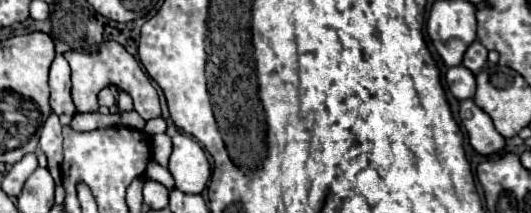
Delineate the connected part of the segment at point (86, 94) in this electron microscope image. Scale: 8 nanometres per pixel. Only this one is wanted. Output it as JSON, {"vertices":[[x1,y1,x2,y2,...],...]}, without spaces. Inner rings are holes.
{"vertices":[[100,42,96,46,82,46,80,50,66,50,64,58,68,60,70,68,72,68,72,98,76,104,78,112,96,112,98,110,98,92,110,84,114,84,118,90,124,90,132,96,134,100,134,110,144,118,144,120,152,120,152,118,160,118,160,100,158,100,158,92,152,86,148,74,140,68,138,60,126,52,126,48,118,42]]}

